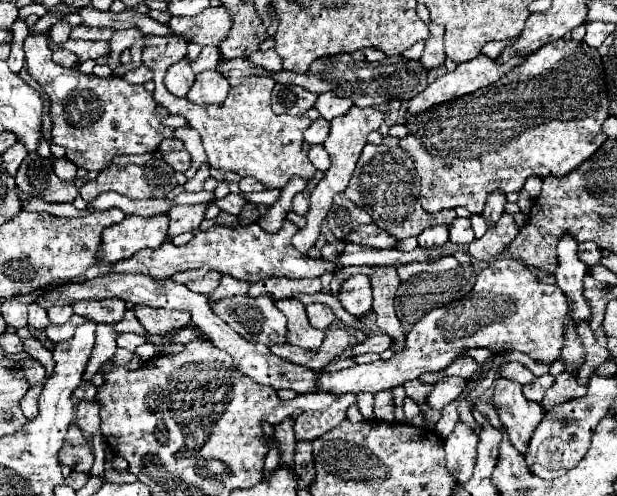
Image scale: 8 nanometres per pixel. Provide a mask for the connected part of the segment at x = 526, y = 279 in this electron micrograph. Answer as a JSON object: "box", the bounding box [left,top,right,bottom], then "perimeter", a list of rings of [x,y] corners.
{"box":[318,259,568,395],"perimeter":[[[516,259],[492,261],[476,279],[472,291],[444,307],[432,309],[410,331],[406,349],[386,361],[354,365],[338,373],[318,375],[320,391],[334,395],[392,389],[410,379],[418,379],[426,371],[442,371],[468,347],[486,347],[492,353],[522,351],[534,361],[552,363],[560,357],[564,345],[562,325],[568,311],[564,293],[556,285],[538,283],[532,271]]]}

